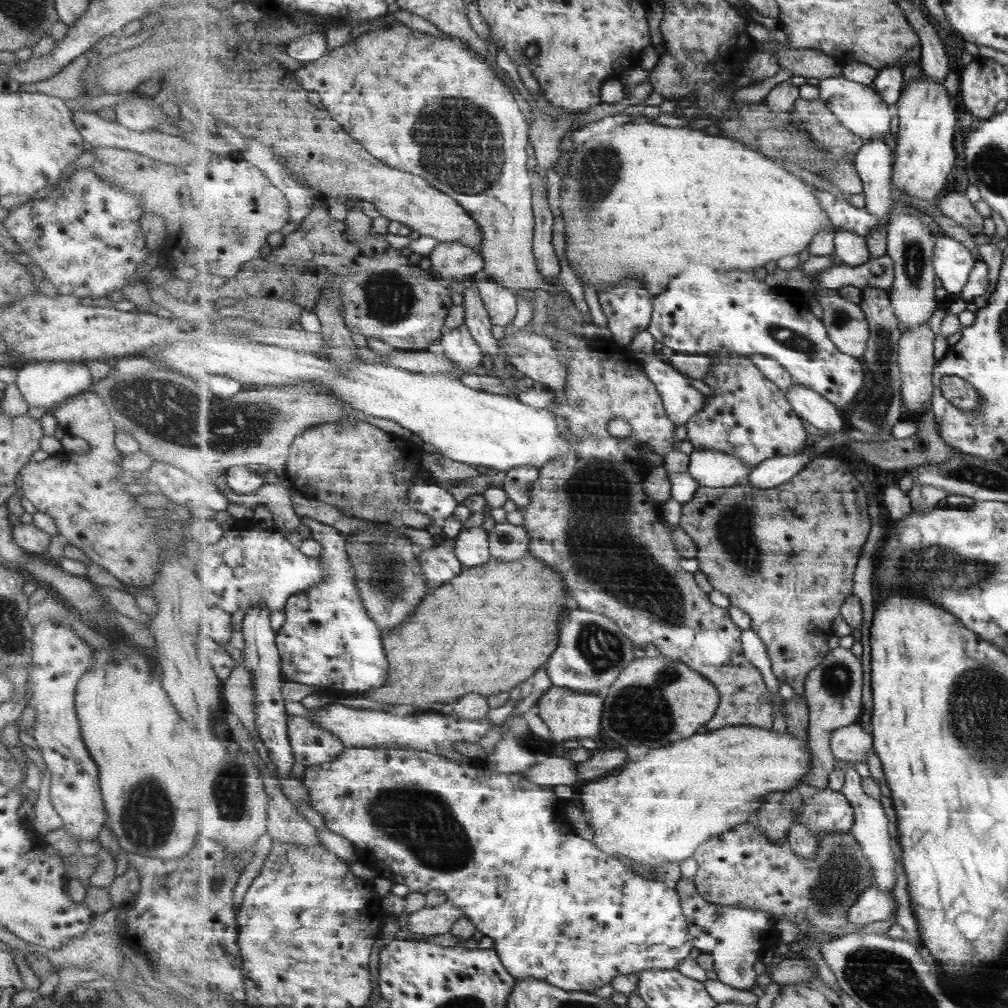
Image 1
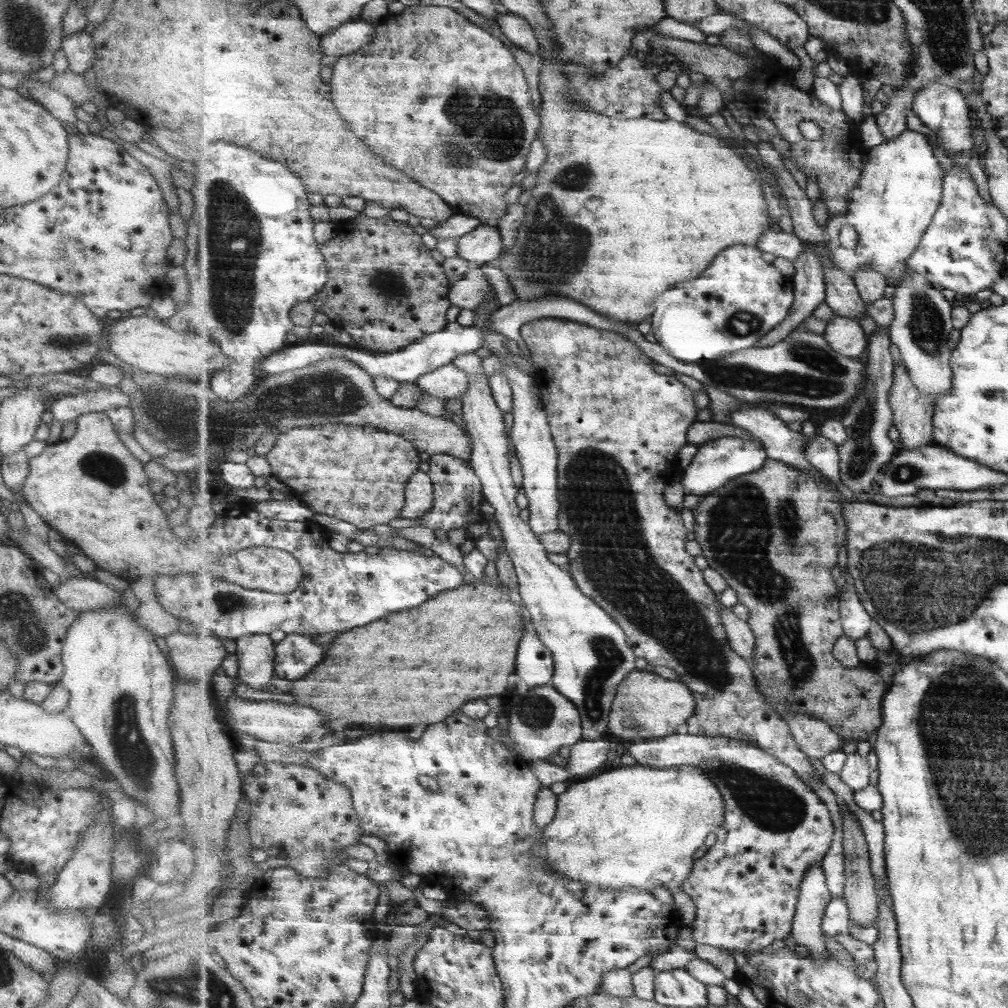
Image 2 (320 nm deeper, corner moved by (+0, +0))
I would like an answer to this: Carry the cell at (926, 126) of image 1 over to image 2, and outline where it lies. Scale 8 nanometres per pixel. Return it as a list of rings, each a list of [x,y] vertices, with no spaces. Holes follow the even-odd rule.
[[[907,130],[885,144],[870,149],[869,158],[862,168],[863,176],[859,180],[859,186],[849,192],[849,209],[844,214],[833,215],[825,230],[829,239],[829,251],[833,253],[832,261],[851,278],[855,279],[864,268],[872,268],[885,277],[889,286],[897,287],[913,273],[908,260],[922,244],[923,237],[942,204],[944,192],[945,174],[933,154],[933,146],[934,143],[925,134]],[[845,224],[852,226],[858,233],[858,245],[854,250],[847,250],[839,244],[839,234]]]

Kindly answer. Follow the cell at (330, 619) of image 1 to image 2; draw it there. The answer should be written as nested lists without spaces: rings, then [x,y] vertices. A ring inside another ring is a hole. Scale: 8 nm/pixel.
[[[291,634],[276,643],[275,675],[287,680],[299,680],[309,674],[327,656],[325,648],[313,641],[313,636]]]

